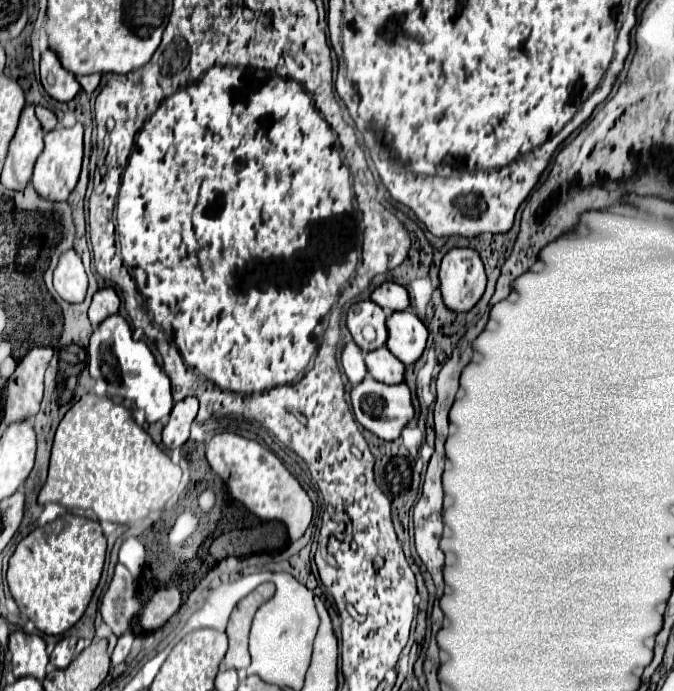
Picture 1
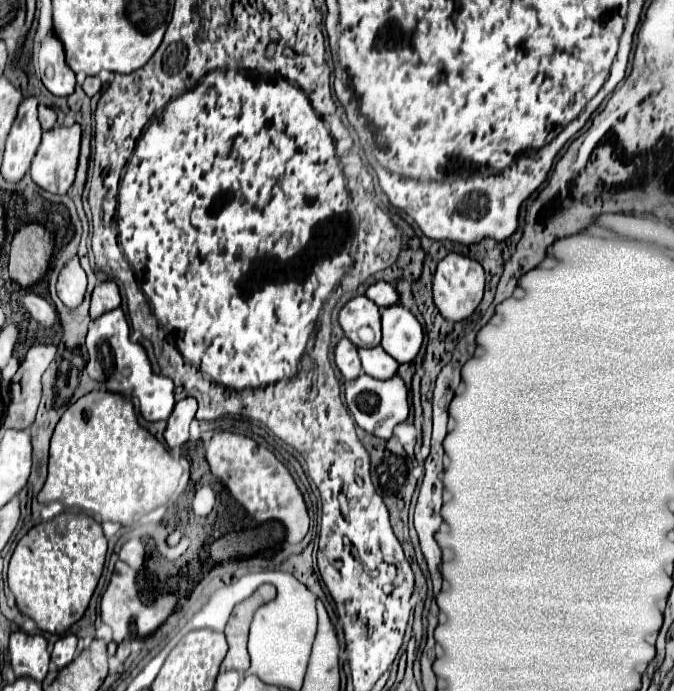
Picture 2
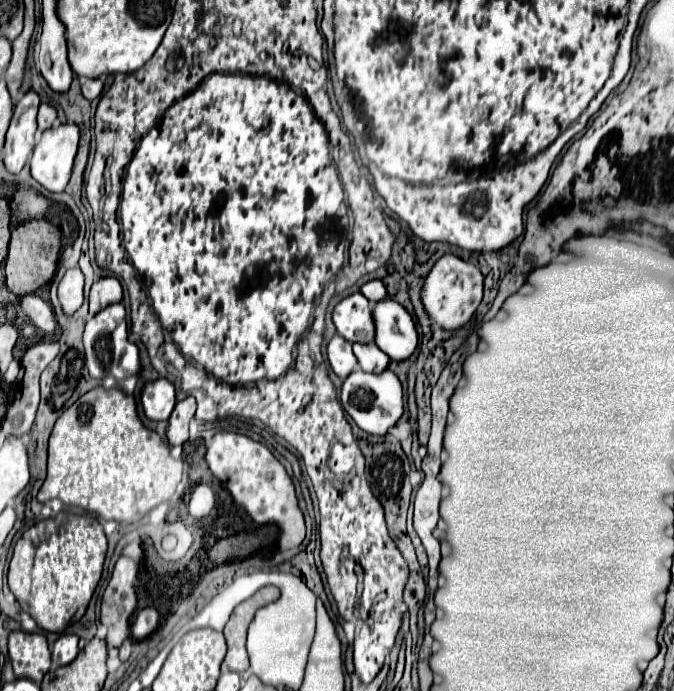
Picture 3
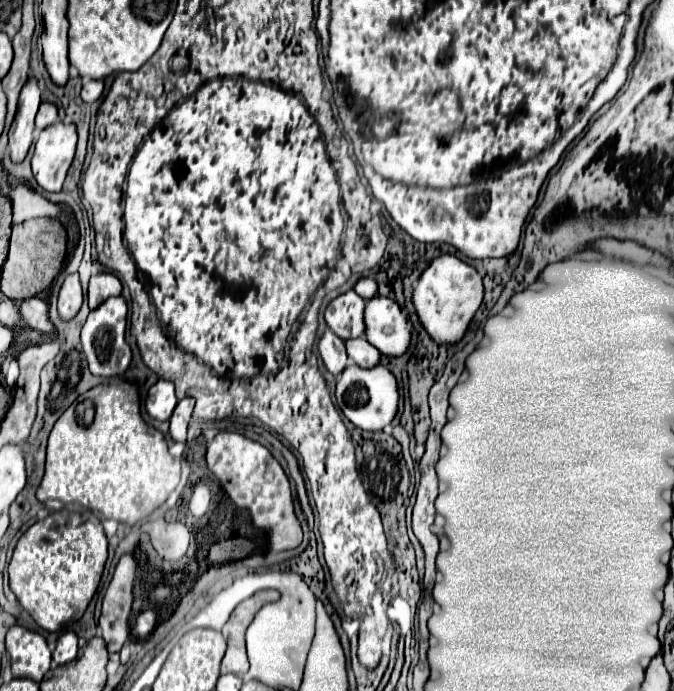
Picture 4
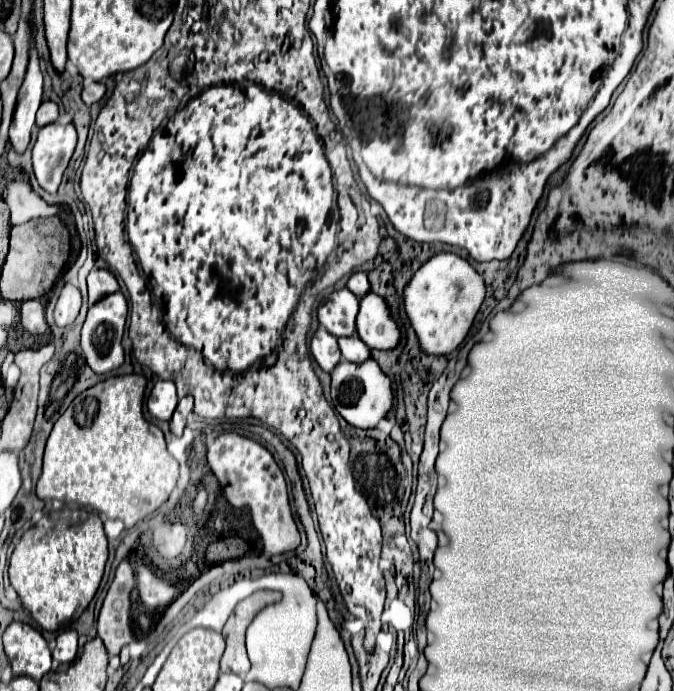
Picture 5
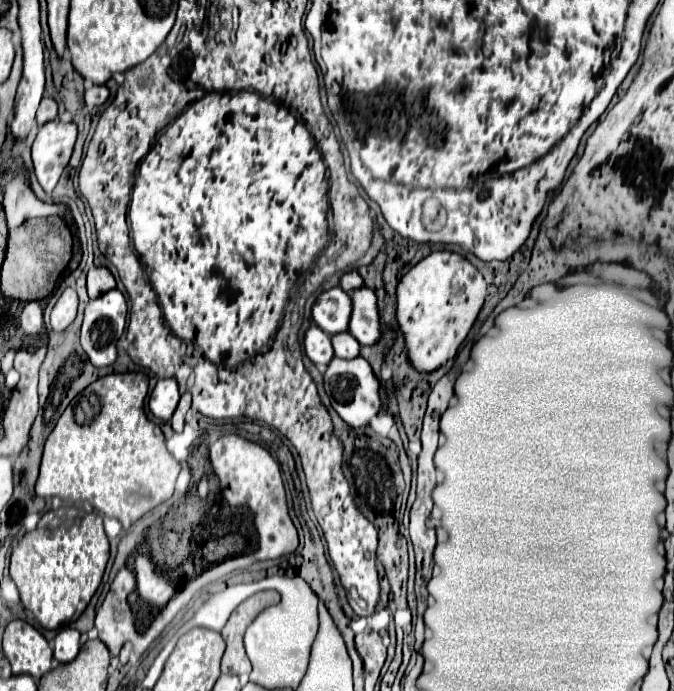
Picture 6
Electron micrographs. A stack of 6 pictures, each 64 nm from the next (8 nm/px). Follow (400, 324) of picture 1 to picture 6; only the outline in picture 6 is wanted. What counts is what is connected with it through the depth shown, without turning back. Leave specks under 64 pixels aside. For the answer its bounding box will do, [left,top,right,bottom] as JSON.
[348,286,380,344]

